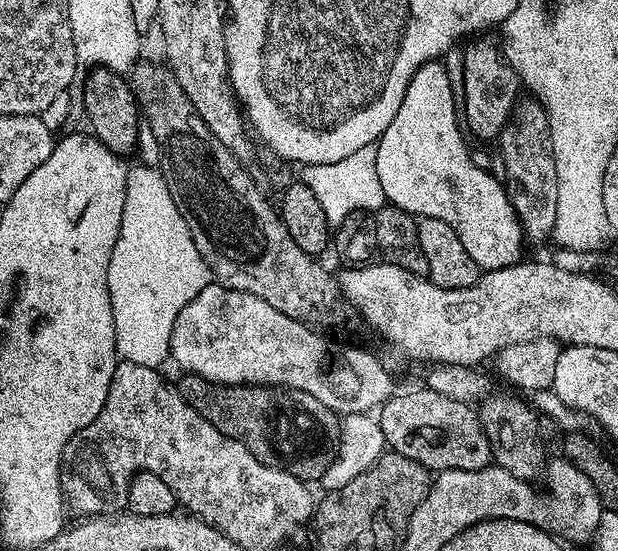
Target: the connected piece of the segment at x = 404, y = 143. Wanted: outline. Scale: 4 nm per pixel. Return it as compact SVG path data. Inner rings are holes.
M441 60L429 61L418 68L416 75L412 75L408 91L404 91L400 111L390 115L388 127L376 142L376 175L380 179L382 196L393 208L415 218L444 219L444 223L460 235L460 243L464 243L464 251L468 251L471 266L478 268L479 265L479 270L489 271L517 265L524 257L522 224L514 214L505 184L499 178L497 181L488 170L481 169L466 150L460 128L460 109L456 104L456 85L450 82L450 73L442 64Z

